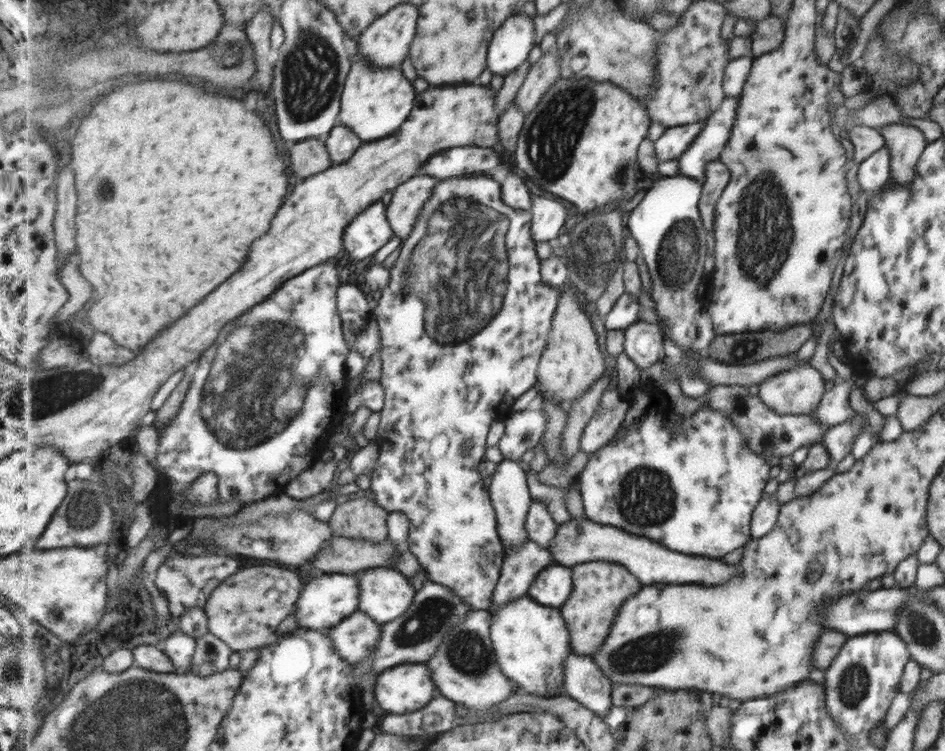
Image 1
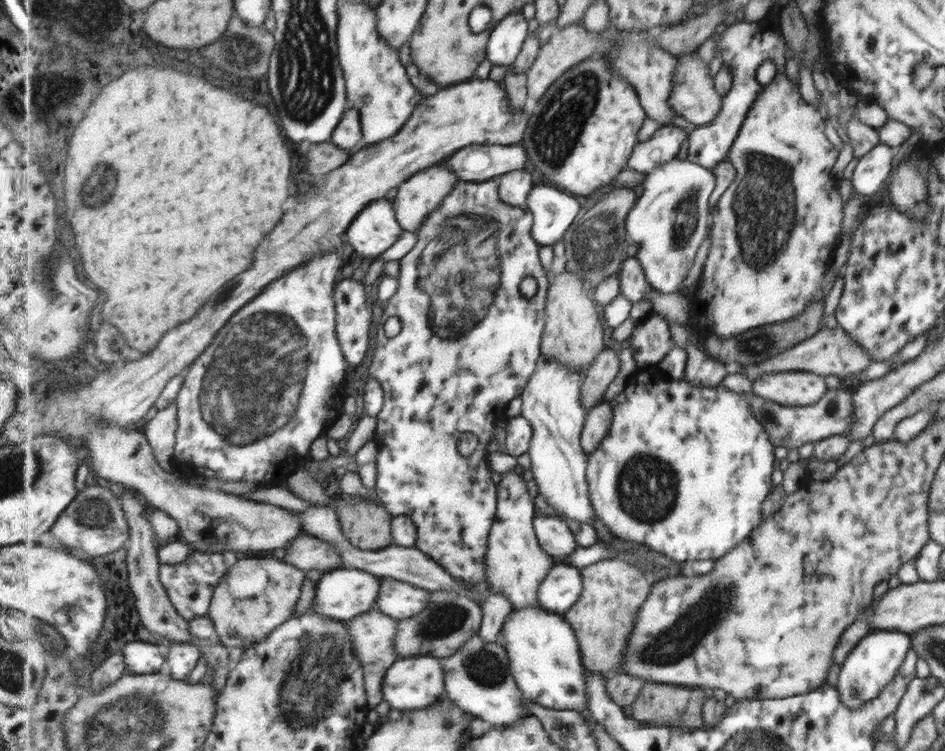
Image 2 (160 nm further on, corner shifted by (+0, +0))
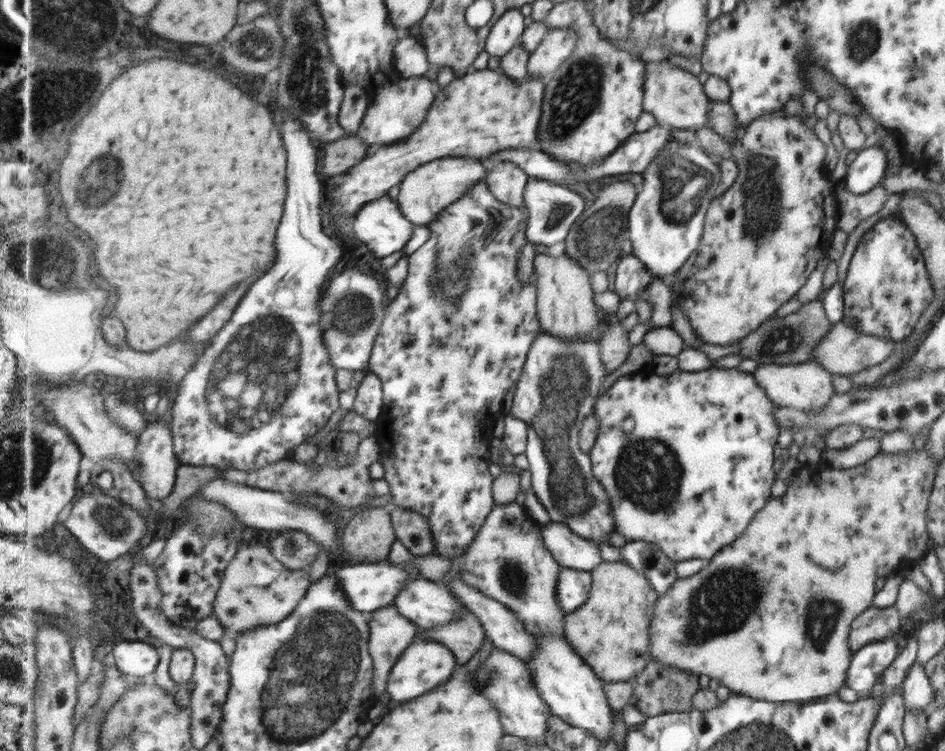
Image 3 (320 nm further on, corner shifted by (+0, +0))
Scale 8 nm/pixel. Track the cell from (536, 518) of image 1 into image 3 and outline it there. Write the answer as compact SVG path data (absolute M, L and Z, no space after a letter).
M562 522L543 526L547 548L562 568L593 572L601 565L601 550L595 541L583 538Z

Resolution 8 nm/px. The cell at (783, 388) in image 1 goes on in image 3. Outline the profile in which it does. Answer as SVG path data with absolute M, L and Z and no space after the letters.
M814 361L787 365L758 365L757 370L751 374L755 382L766 390L767 398L770 398L776 406L816 412L816 410L822 410L830 401L829 374Z

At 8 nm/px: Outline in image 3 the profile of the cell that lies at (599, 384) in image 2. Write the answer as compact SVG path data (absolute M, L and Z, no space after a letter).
M619 321L603 333L600 340L602 359L606 364L608 374L617 370L628 358L632 351L629 342L629 331Z

